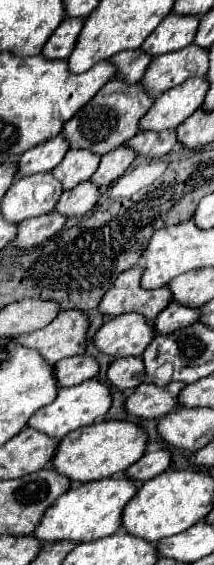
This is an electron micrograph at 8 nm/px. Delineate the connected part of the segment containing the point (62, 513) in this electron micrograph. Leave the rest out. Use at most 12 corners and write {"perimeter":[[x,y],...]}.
{"perimeter":[[126,477],[74,485],[32,537],[86,543],[114,535],[136,487]]}

